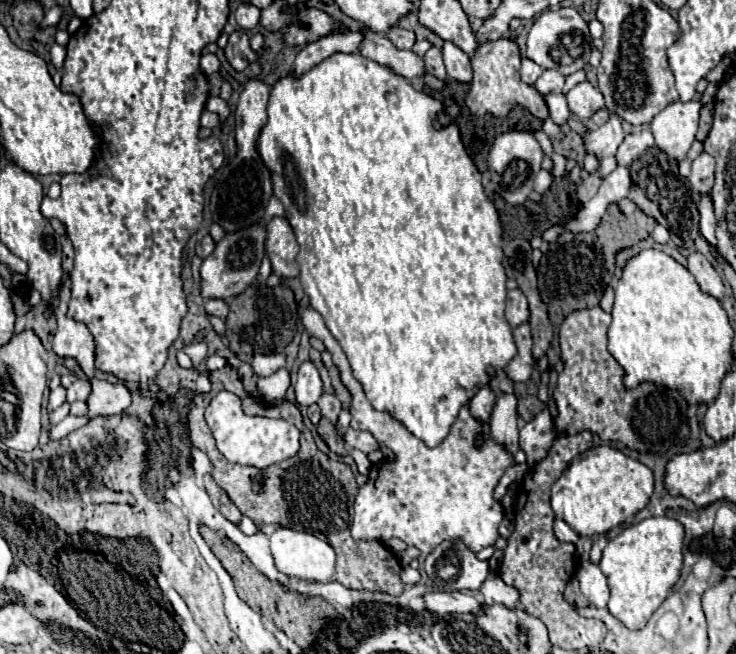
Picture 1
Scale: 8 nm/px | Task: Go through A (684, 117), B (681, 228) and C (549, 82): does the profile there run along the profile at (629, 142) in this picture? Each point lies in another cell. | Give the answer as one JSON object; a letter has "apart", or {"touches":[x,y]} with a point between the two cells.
{"A":{"touches":[652,134]},"B":{"touches":[641,154]},"C":"apart"}

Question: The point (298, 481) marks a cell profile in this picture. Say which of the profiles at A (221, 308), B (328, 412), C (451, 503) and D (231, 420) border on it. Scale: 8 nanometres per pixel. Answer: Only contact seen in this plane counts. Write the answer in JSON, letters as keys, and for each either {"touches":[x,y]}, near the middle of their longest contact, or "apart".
{"A":"apart","B":"apart","C":{"touches":[350,526]},"D":{"touches":[248,414]}}

